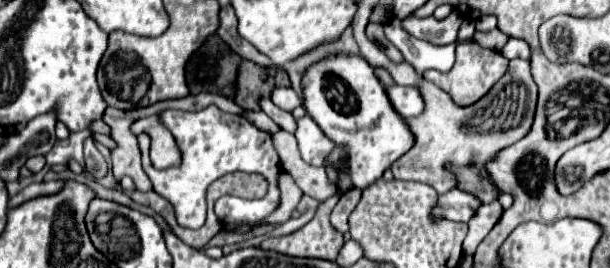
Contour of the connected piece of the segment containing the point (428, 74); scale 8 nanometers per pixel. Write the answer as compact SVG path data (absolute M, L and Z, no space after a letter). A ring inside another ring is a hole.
M468 40L468 42L462 42L462 44L456 46L456 62L454 62L454 66L452 66L450 72L426 70L424 78L430 80L430 82L434 82L446 94L450 94L450 98L454 100L454 104L458 104L458 106L470 106L470 104L478 102L496 84L496 80L502 74L504 74L504 58L500 56L500 52L496 52L496 50L484 50L476 42Z

